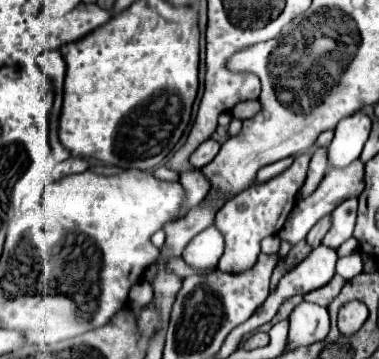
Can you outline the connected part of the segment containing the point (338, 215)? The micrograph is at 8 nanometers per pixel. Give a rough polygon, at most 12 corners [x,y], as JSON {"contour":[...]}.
{"contour":[[358,199],[334,209],[330,231],[322,239],[338,249],[354,235]]}

